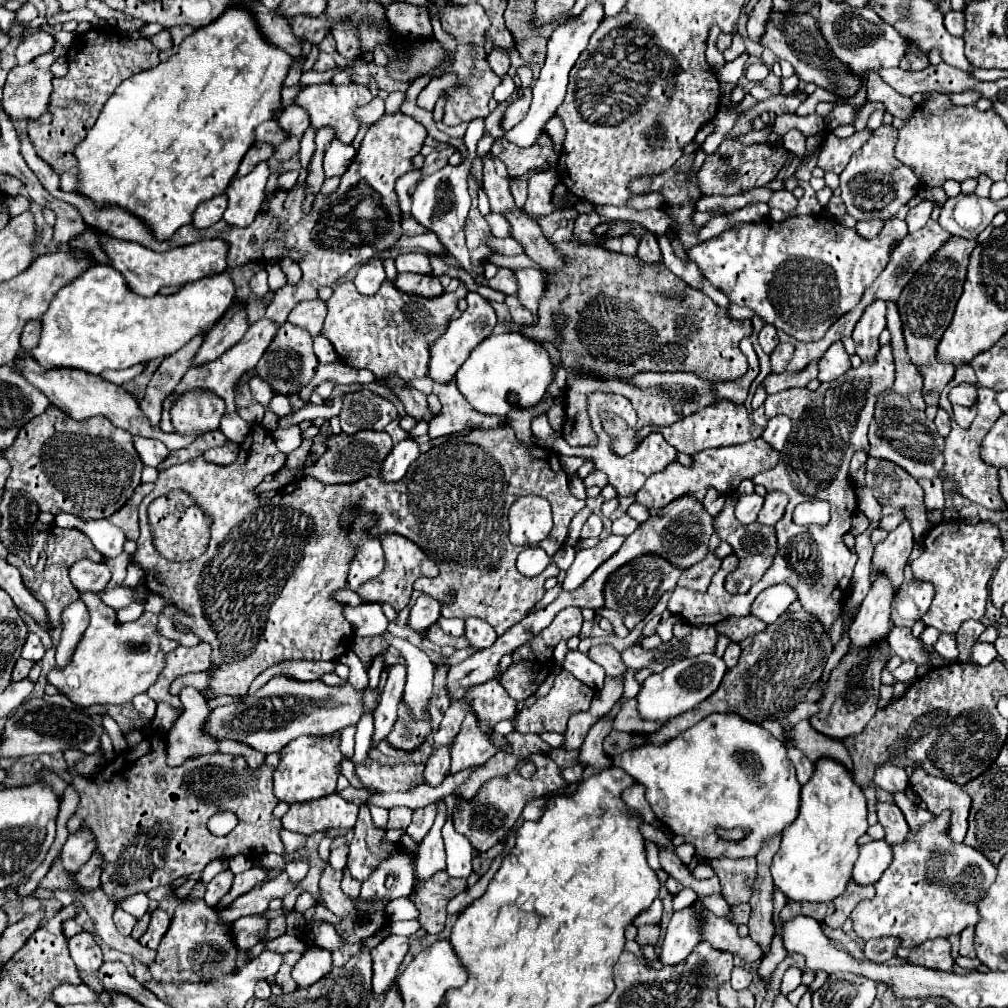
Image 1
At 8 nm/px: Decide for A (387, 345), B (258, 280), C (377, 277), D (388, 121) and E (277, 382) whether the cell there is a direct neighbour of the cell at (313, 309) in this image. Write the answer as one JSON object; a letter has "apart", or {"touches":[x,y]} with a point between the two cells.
{"A":{"touches":[324,318]},"B":"apart","C":"apart","D":{"touches":[297,303]},"E":{"touches":[302,327]}}

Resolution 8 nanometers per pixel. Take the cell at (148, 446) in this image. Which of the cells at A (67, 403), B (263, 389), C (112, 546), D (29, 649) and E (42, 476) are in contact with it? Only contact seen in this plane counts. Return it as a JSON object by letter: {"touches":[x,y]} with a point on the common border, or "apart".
{"A":{"touches":[154,439]},"B":"apart","C":"apart","D":"apart","E":{"touches":[137,452]}}

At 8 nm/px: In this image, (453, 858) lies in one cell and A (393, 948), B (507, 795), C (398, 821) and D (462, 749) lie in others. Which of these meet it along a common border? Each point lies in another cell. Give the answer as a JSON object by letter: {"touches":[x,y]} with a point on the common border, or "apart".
{"A":"apart","B":{"touches":[463,835]},"C":"apart","D":"apart"}

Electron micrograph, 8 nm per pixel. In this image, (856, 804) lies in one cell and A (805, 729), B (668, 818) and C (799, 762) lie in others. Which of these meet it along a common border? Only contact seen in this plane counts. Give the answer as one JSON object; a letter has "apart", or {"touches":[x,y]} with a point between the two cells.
{"A":{"touches":[835,760]},"B":{"touches":[797,813]},"C":{"touches":[811,775]}}

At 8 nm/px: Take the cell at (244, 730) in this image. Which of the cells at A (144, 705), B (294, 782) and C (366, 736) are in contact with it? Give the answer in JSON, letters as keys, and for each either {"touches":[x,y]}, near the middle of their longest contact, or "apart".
{"A":"apart","B":{"touches":[308,735]},"C":{"touches":[363,715]}}

